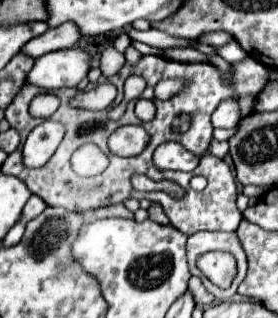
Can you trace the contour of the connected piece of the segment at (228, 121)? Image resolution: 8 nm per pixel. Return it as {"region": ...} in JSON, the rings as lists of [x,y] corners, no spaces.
{"region":[[[237,98],[223,100],[213,112],[213,128],[235,128],[239,120],[241,120],[241,110]]]}

